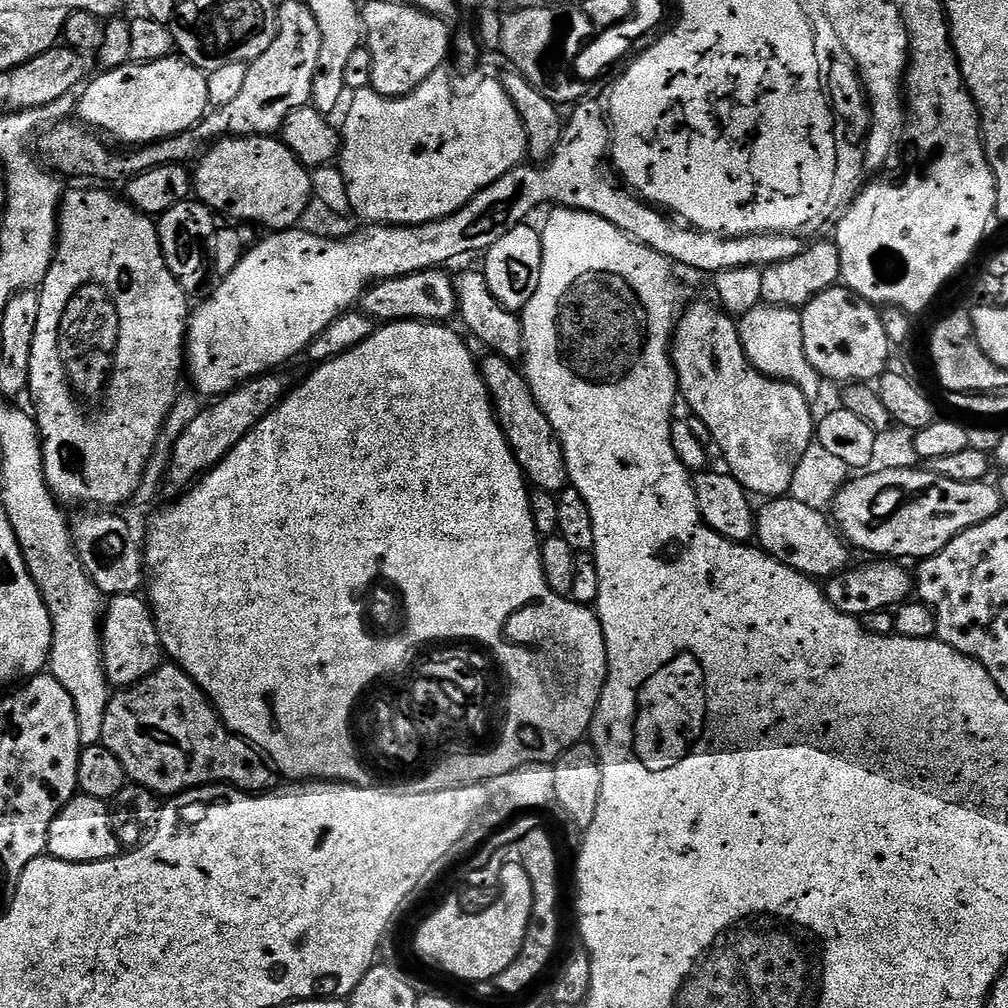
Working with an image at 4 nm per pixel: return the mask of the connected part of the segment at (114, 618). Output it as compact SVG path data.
M126 593L111 597L107 601L100 625L100 653L104 659L104 677L116 690L132 687L160 667L160 631L152 616L151 607L143 595Z

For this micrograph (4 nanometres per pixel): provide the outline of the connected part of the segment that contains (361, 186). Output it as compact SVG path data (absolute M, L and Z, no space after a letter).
M447 67L434 70L426 82L422 82L410 94L405 96L383 96L371 86L351 93L344 112L344 125L339 125L340 150L338 153L338 167L342 178L346 178L346 194L350 194L350 206L355 215L360 215L368 224L397 224L403 228L413 228L426 222L434 222L462 210L466 202L470 202L483 188L498 182L510 170L521 167L528 154L526 130L522 130L522 118L518 118L518 110L514 110L514 102L510 102L510 94L506 94L503 83L499 79L484 80L473 86L469 92L456 92L452 85L452 76Z

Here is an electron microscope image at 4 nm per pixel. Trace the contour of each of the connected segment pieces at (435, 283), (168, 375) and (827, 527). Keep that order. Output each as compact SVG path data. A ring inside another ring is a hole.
M444 270L416 272L413 276L399 276L393 280L373 283L358 301L359 311L364 312L373 322L395 322L398 320L423 320L425 322L448 322L457 315L456 285L453 277Z
M92 186L92 189L90 189L90 190L89 190L89 192L87 192L87 190L86 190L86 189L84 189L84 188L76 188L76 189L74 189L74 190L73 190L73 192L72 192L72 189L71 189L71 190L68 190L68 191L65 191L65 193L64 193L64 195L63 195L63 197L62 197L62 199L61 199L61 201L60 201L60 206L59 206L59 209L58 209L58 231L57 231L57 233L56 233L56 246L55 246L55 249L54 249L54 251L53 251L53 254L52 254L52 264L51 264L51 265L50 265L50 267L49 267L49 268L48 268L48 273L47 273L47 274L46 274L46 278L45 278L45 279L44 279L44 282L43 282L43 285L42 285L42 287L41 287L41 288L40 288L40 289L39 289L39 294L40 294L40 305L39 305L39 306L38 306L38 326L37 326L37 327L36 327L36 329L35 329L35 330L34 330L34 346L33 346L33 347L32 347L32 353L31 353L31 354L30 354L30 378L29 378L29 379L28 379L28 392L29 392L29 393L30 393L30 397L31 397L31 396L32 396L32 404L33 404L33 406L32 406L32 405L31 405L31 407L32 407L32 408L33 408L33 409L34 409L34 415L35 415L35 417L36 417L36 425L37 425L37 426L38 426L38 427L40 427L40 438L41 438L41 440L43 440L43 441L44 441L44 473L45 473L45 474L46 474L46 482L47 482L47 483L48 483L48 489L49 489L49 490L51 490L51 491L52 491L52 495L53 495L53 496L55 496L55 497L56 497L56 499L57 499L57 501L60 501L60 502L63 502L63 503L64 503L64 504L65 504L65 505L68 505L68 504L101 504L101 506L102 506L102 507L100 507L100 508L101 508L101 509L104 509L104 510L112 510L112 509L115 509L115 508L116 508L116 507L114 507L114 506L115 506L115 504L124 504L124 503L126 503L126 502L127 502L127 500L128 500L128 499L130 499L130 498L131 498L131 496L132 496L132 495L134 495L134 494L135 494L135 496L136 496L136 495L137 495L137 493L139 493L139 492L140 492L140 491L141 491L141 480L142 480L142 479L143 479L143 477L144 477L144 473L145 473L145 472L146 472L146 470L147 470L147 464L148 464L148 459L150 459L150 457L151 457L151 456L152 456L152 452L153 452L153 451L154 451L154 450L155 450L155 446L156 446L156 443L157 443L157 442L158 442L158 440L159 440L159 436L160 436L160 432L161 432L161 431L162 431L162 430L163 430L163 426L164 426L164 423L165 423L165 422L166 422L166 420L167 420L167 415L168 415L168 414L170 414L170 410L171 410L171 406L172 406L172 404L173 404L173 402L174 402L174 401L175 401L175 398L176 398L176 396L177 396L177 393L178 393L178 389L179 389L179 388L180 388L180 387L181 387L181 384L182 384L182 383L180 383L180 376L181 376L181 380L182 380L182 373L183 373L183 372L184 372L184 371L185 371L185 368L186 368L186 337L187 337L187 335L188 335L188 318L189 318L189 315L190 315L190 297L189 297L189 296L188 296L188 295L186 295L186 293L185 293L185 292L184 292L184 291L183 291L183 290L182 290L182 286L178 286L178 282L177 282L177 281L176 281L176 279L175 279L175 278L174 278L174 274L170 274L170 270L169 270L169 269L168 269L168 267L167 267L167 266L166 266L166 258L165 258L165 257L164 257L164 255L163 255L163 254L162 254L162 246L161 246L161 245L160 245L160 234L159 234L159 231L158 231L158 228L157 228L157 225L156 225L156 224L155 224L155 223L154 223L154 220L153 220L153 217L151 217L151 216L145 216L145 215L144 215L144 213L142 213L142 212L139 212L139 210L137 210L137 209L136 209L136 207L135 207L135 206L133 206L133 205L132 205L132 204L129 204L129 203L128 203L128 201L127 201L127 199L124 199L124 198L121 198L121 197L120 197L120 200L119 200L119 198L118 198L118 197L116 197L116 196L115 196L115 194L114 194L114 193L112 193L112 192L103 192L103 190L102 190L102 189L100 189L100 188L103 188L103 187L100 187L100 186Z
M788 494L769 499L757 511L755 539L768 555L786 567L798 570L803 576L827 578L844 571L850 564L849 545L840 535L835 523L823 511L811 509Z

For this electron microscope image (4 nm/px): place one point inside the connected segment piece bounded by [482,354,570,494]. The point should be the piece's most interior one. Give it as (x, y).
(534, 443)

